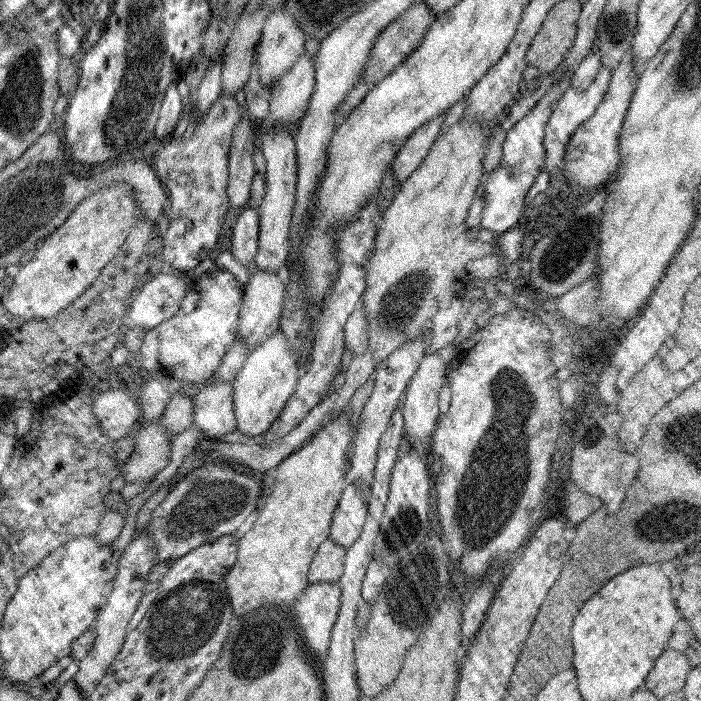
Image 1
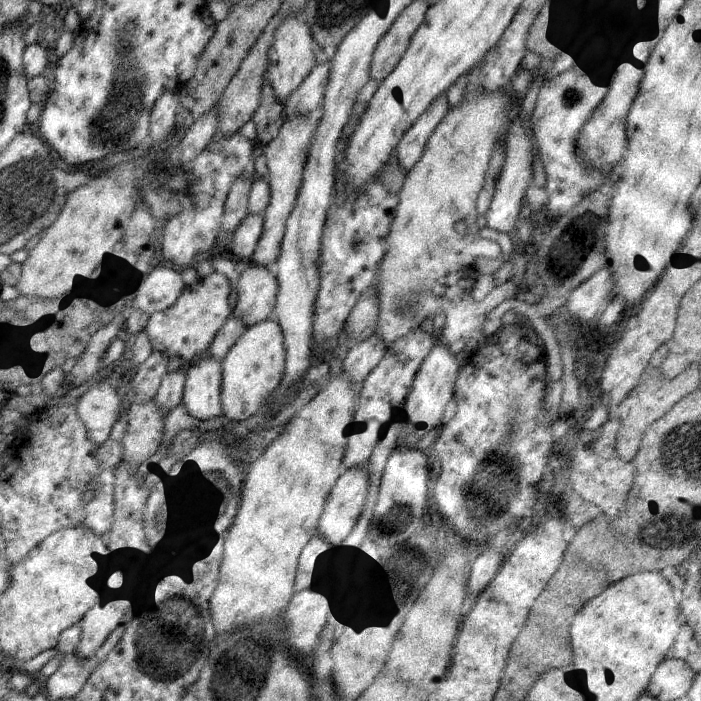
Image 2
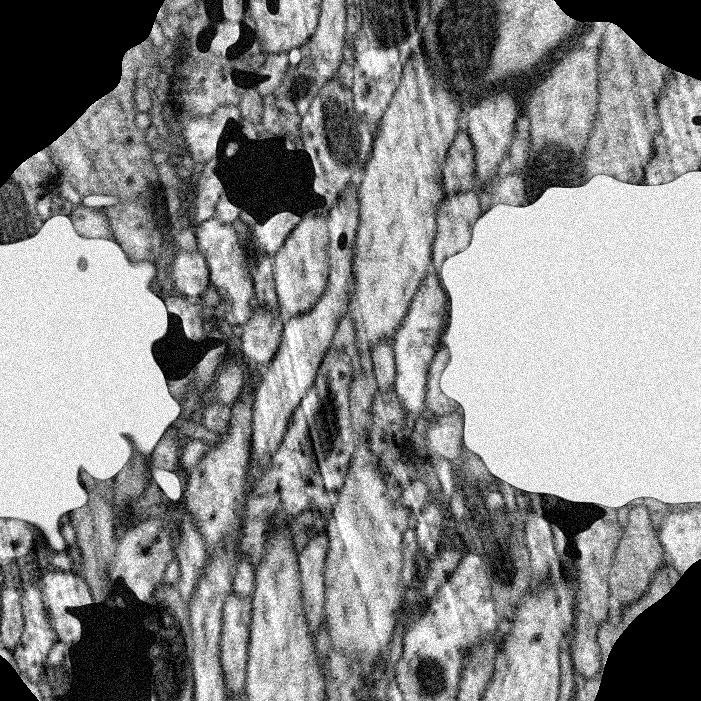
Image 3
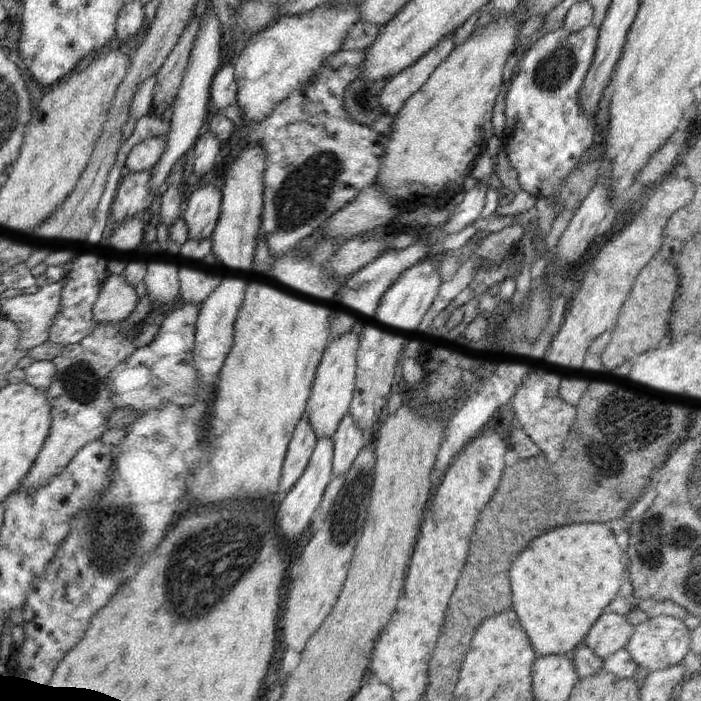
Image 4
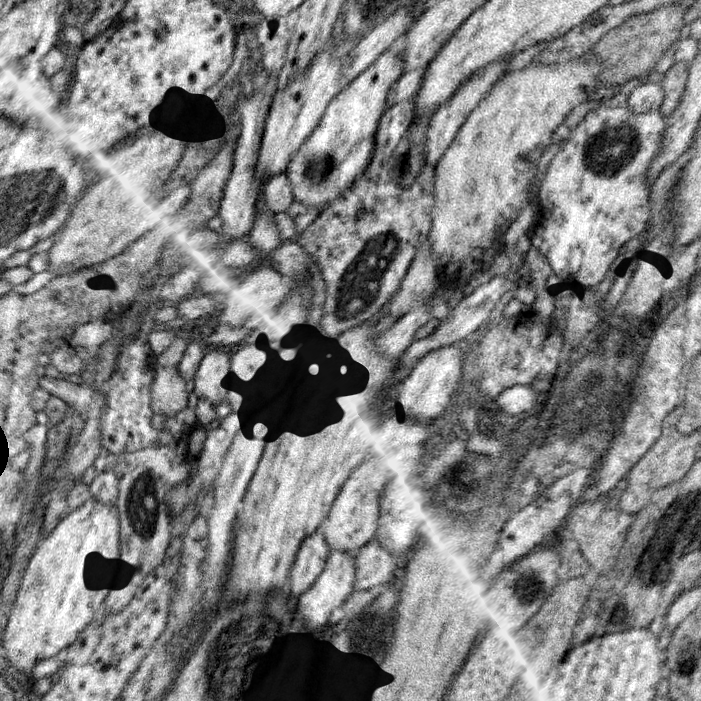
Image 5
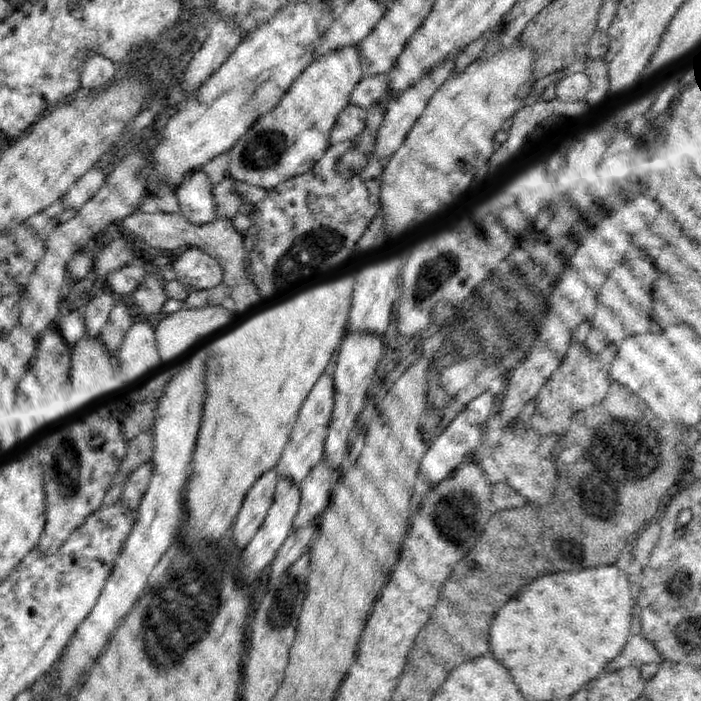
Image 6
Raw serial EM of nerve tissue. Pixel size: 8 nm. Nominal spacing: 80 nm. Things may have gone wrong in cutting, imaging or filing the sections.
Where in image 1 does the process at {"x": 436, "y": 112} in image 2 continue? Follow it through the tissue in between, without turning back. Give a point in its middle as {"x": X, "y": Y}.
{"x": 415, "y": 151}

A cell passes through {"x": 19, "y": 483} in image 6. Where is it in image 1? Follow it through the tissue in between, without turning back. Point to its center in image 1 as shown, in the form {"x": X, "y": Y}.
{"x": 55, "y": 606}

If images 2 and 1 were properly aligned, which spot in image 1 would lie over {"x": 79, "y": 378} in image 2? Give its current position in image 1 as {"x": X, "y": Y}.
{"x": 81, "y": 384}

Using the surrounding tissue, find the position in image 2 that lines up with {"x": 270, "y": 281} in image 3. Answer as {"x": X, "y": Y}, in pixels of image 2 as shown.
{"x": 234, "y": 326}

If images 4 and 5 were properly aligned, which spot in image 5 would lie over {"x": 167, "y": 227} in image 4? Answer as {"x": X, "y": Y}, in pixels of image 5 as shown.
{"x": 234, "y": 314}

